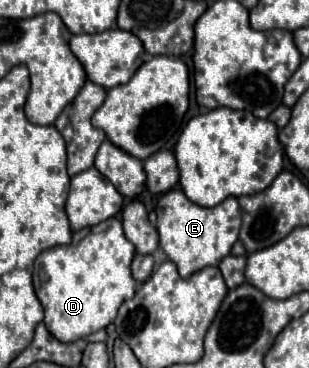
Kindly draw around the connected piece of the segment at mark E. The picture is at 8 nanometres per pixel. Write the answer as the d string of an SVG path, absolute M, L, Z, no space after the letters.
M173 188L163 194L155 206L157 212L157 232L161 238L161 248L169 260L173 260L183 278L205 266L217 266L237 242L239 226L241 226L241 210L237 198L227 198L213 208L203 208L191 200L187 200L185 192Z

